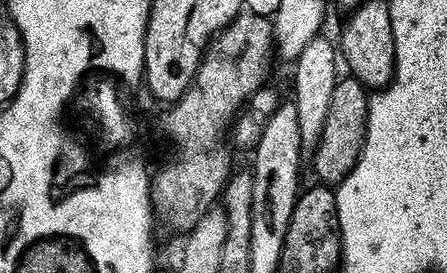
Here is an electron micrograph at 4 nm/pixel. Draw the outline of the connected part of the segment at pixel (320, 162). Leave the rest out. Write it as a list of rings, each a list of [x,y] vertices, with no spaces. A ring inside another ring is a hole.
[[[351,75],[337,80],[334,97],[330,97],[330,109],[326,109],[322,137],[314,148],[316,156],[312,159],[312,167],[316,170],[316,175],[320,178],[317,180],[321,184],[339,185],[351,173],[364,145],[369,98],[369,92],[364,84]]]

